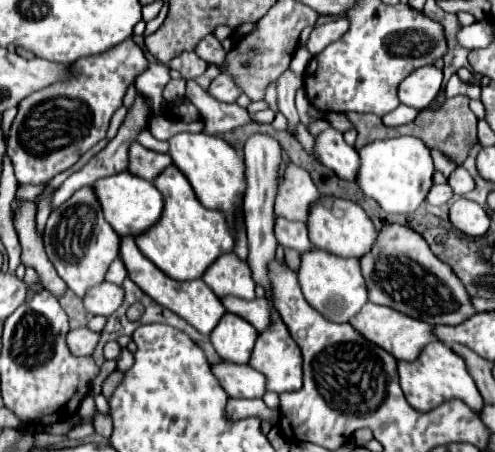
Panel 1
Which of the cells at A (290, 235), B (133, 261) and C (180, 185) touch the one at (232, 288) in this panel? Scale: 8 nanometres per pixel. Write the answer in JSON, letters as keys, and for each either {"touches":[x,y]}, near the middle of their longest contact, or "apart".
{"A":"apart","B":{"touches":[210,288]},"C":{"touches":[215,260]}}

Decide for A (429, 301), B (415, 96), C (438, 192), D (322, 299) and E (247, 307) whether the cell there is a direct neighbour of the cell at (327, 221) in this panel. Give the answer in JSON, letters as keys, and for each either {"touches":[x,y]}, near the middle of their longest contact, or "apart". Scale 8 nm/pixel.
{"A":{"touches":[371,247]},"B":"apart","C":"apart","D":{"touches":[335,254]},"E":"apart"}

